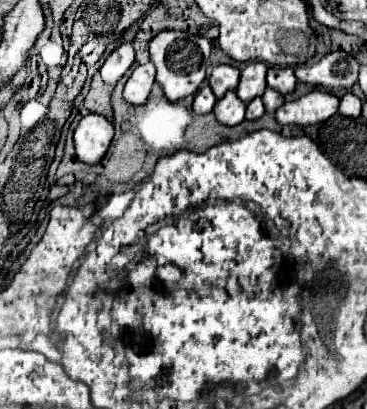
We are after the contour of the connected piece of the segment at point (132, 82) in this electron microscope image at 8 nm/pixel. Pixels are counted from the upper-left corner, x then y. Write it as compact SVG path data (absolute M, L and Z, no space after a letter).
M152 63L138 65L124 85L124 99L132 105L142 105L146 103L152 85L154 85L154 65Z

